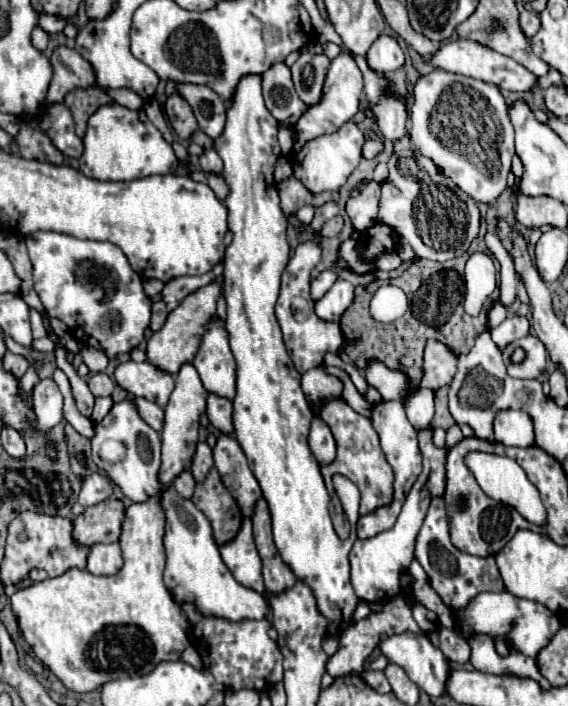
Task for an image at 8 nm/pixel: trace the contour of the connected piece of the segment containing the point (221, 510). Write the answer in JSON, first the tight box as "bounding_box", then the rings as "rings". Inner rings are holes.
{"bounding_box":[193,469,243,545],"rings":[[[211,469],[205,483],[199,483],[195,487],[193,501],[211,521],[213,535],[219,545],[229,543],[239,533],[243,515],[239,511],[239,505],[235,503],[231,493],[227,493],[223,481],[219,479],[217,469]]]}

